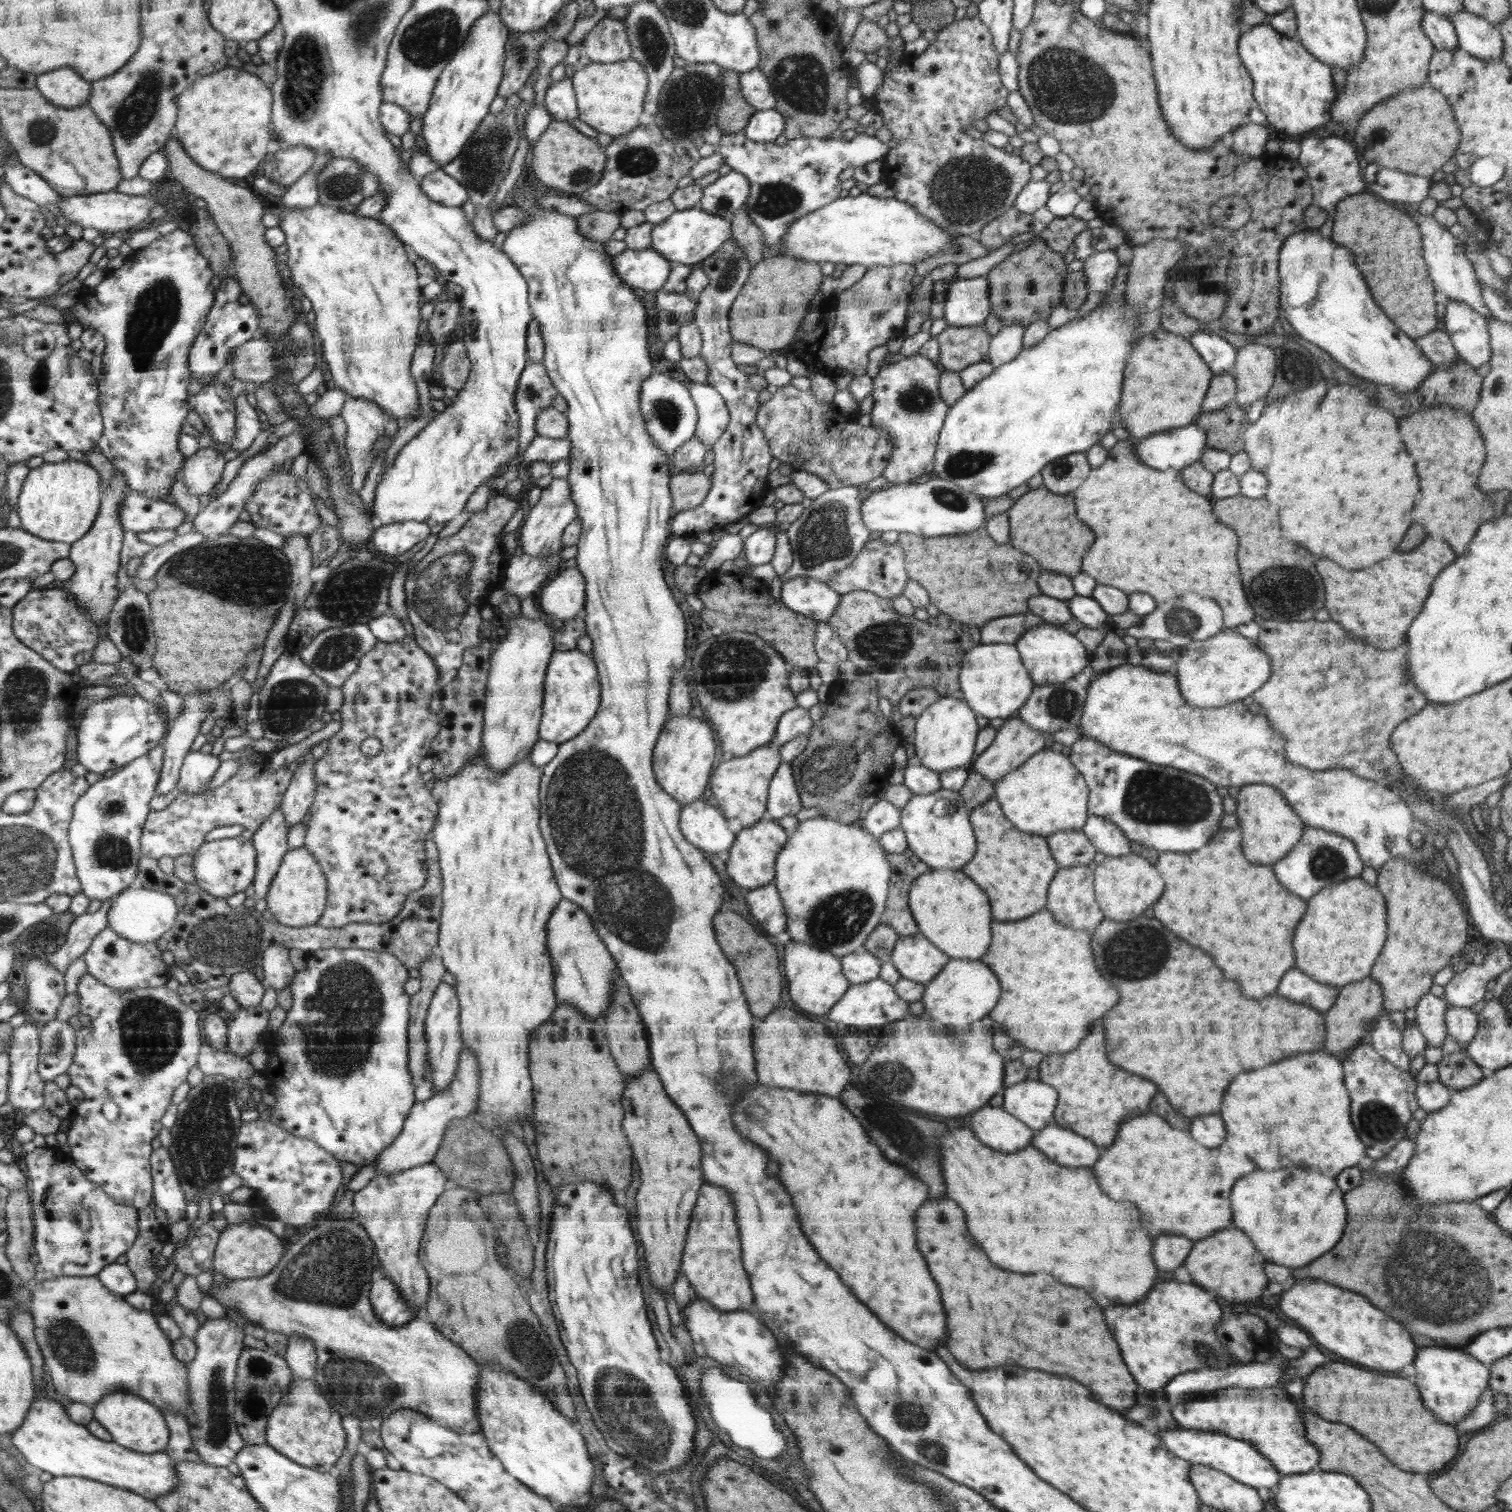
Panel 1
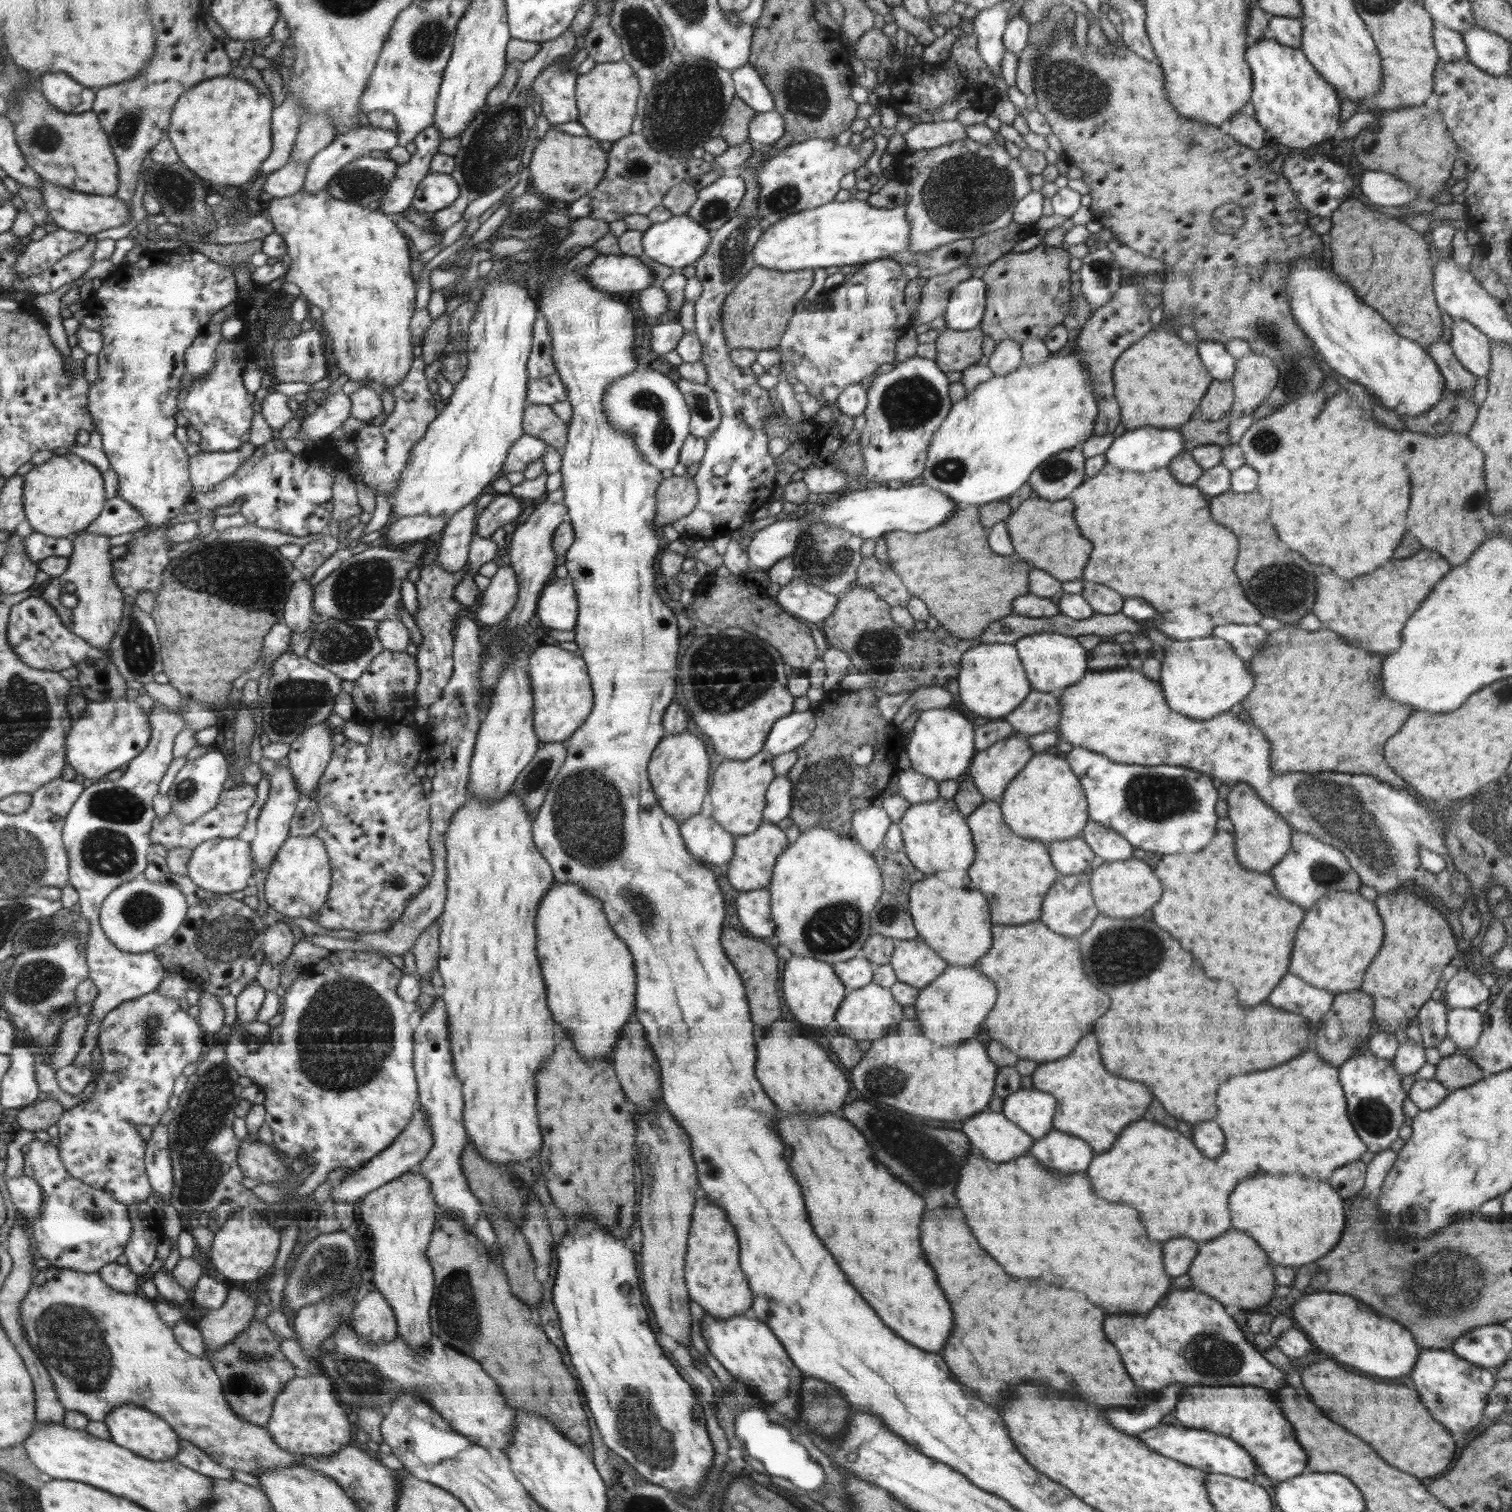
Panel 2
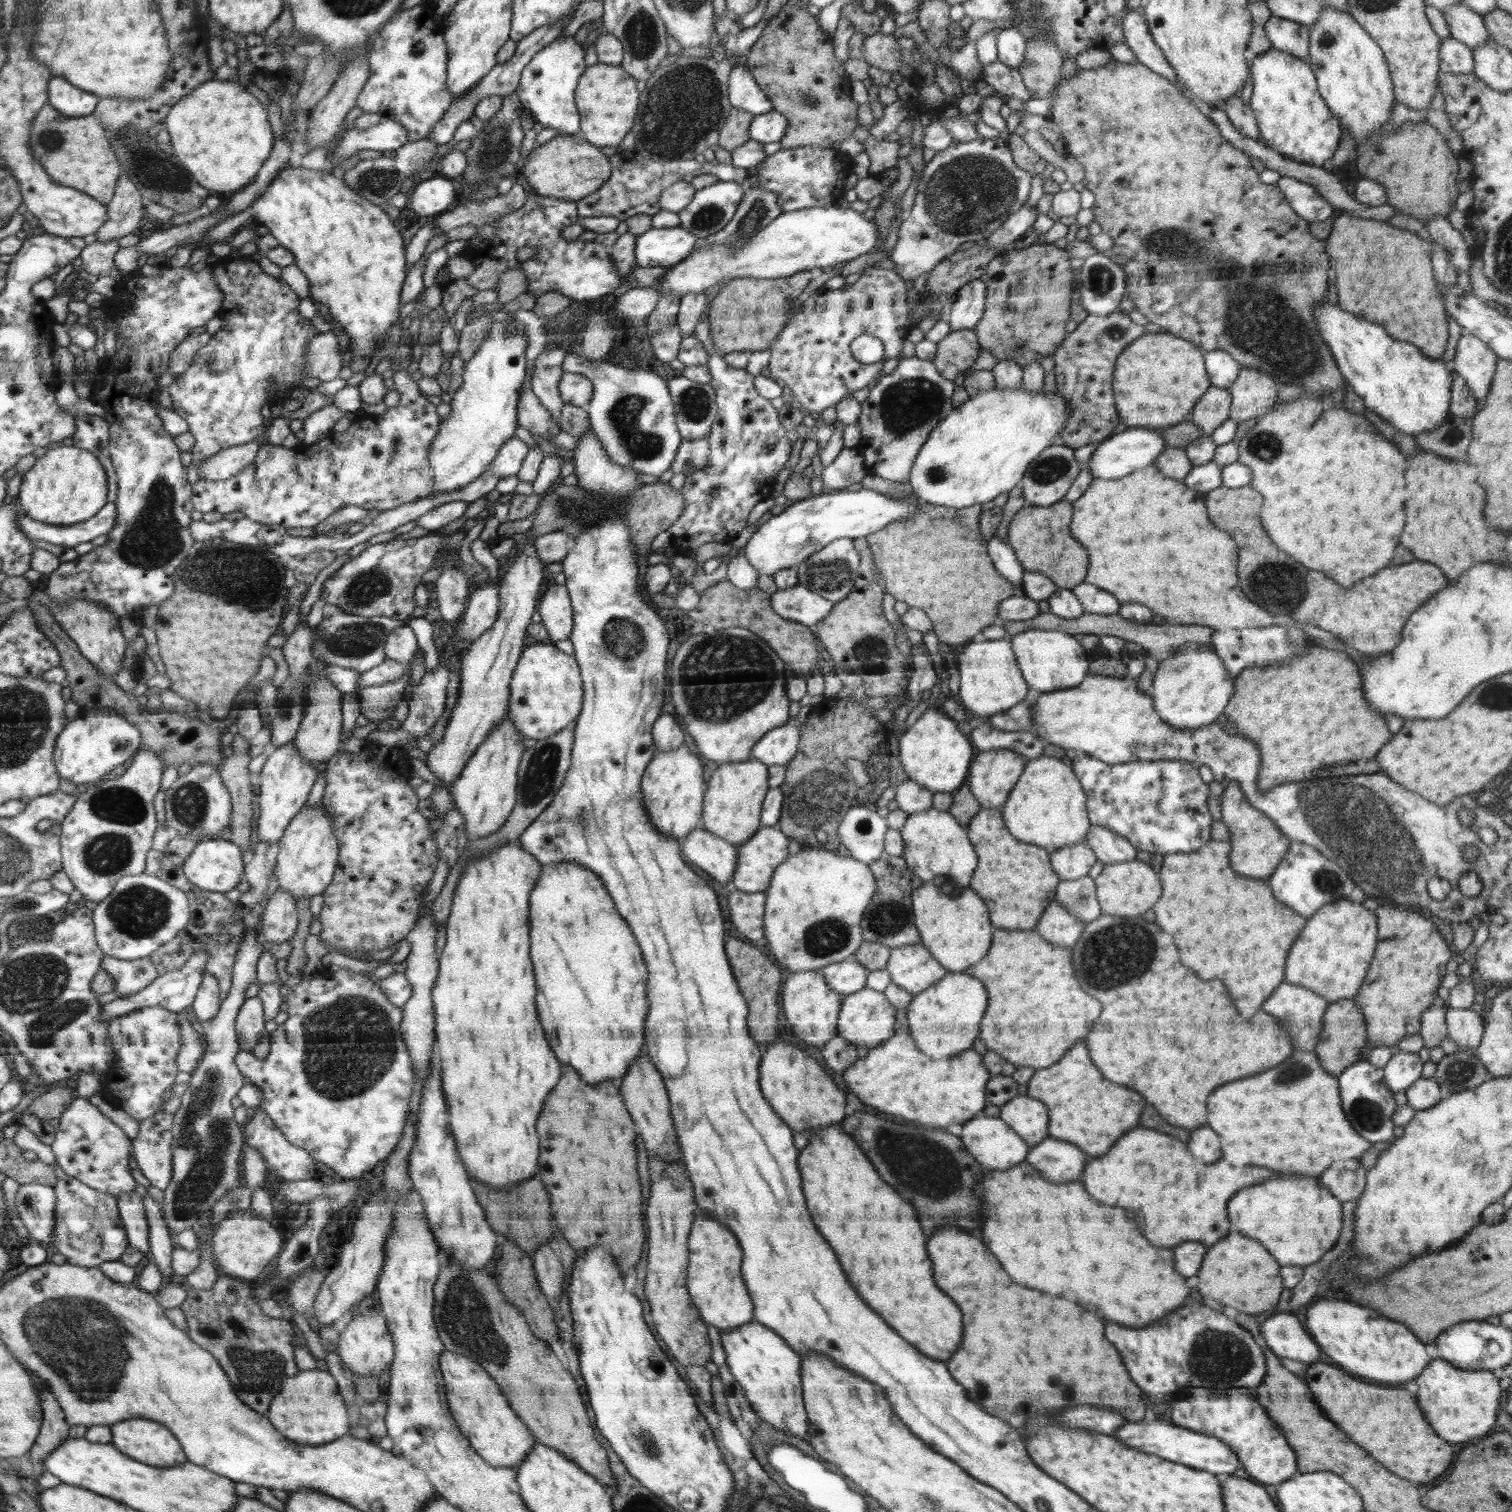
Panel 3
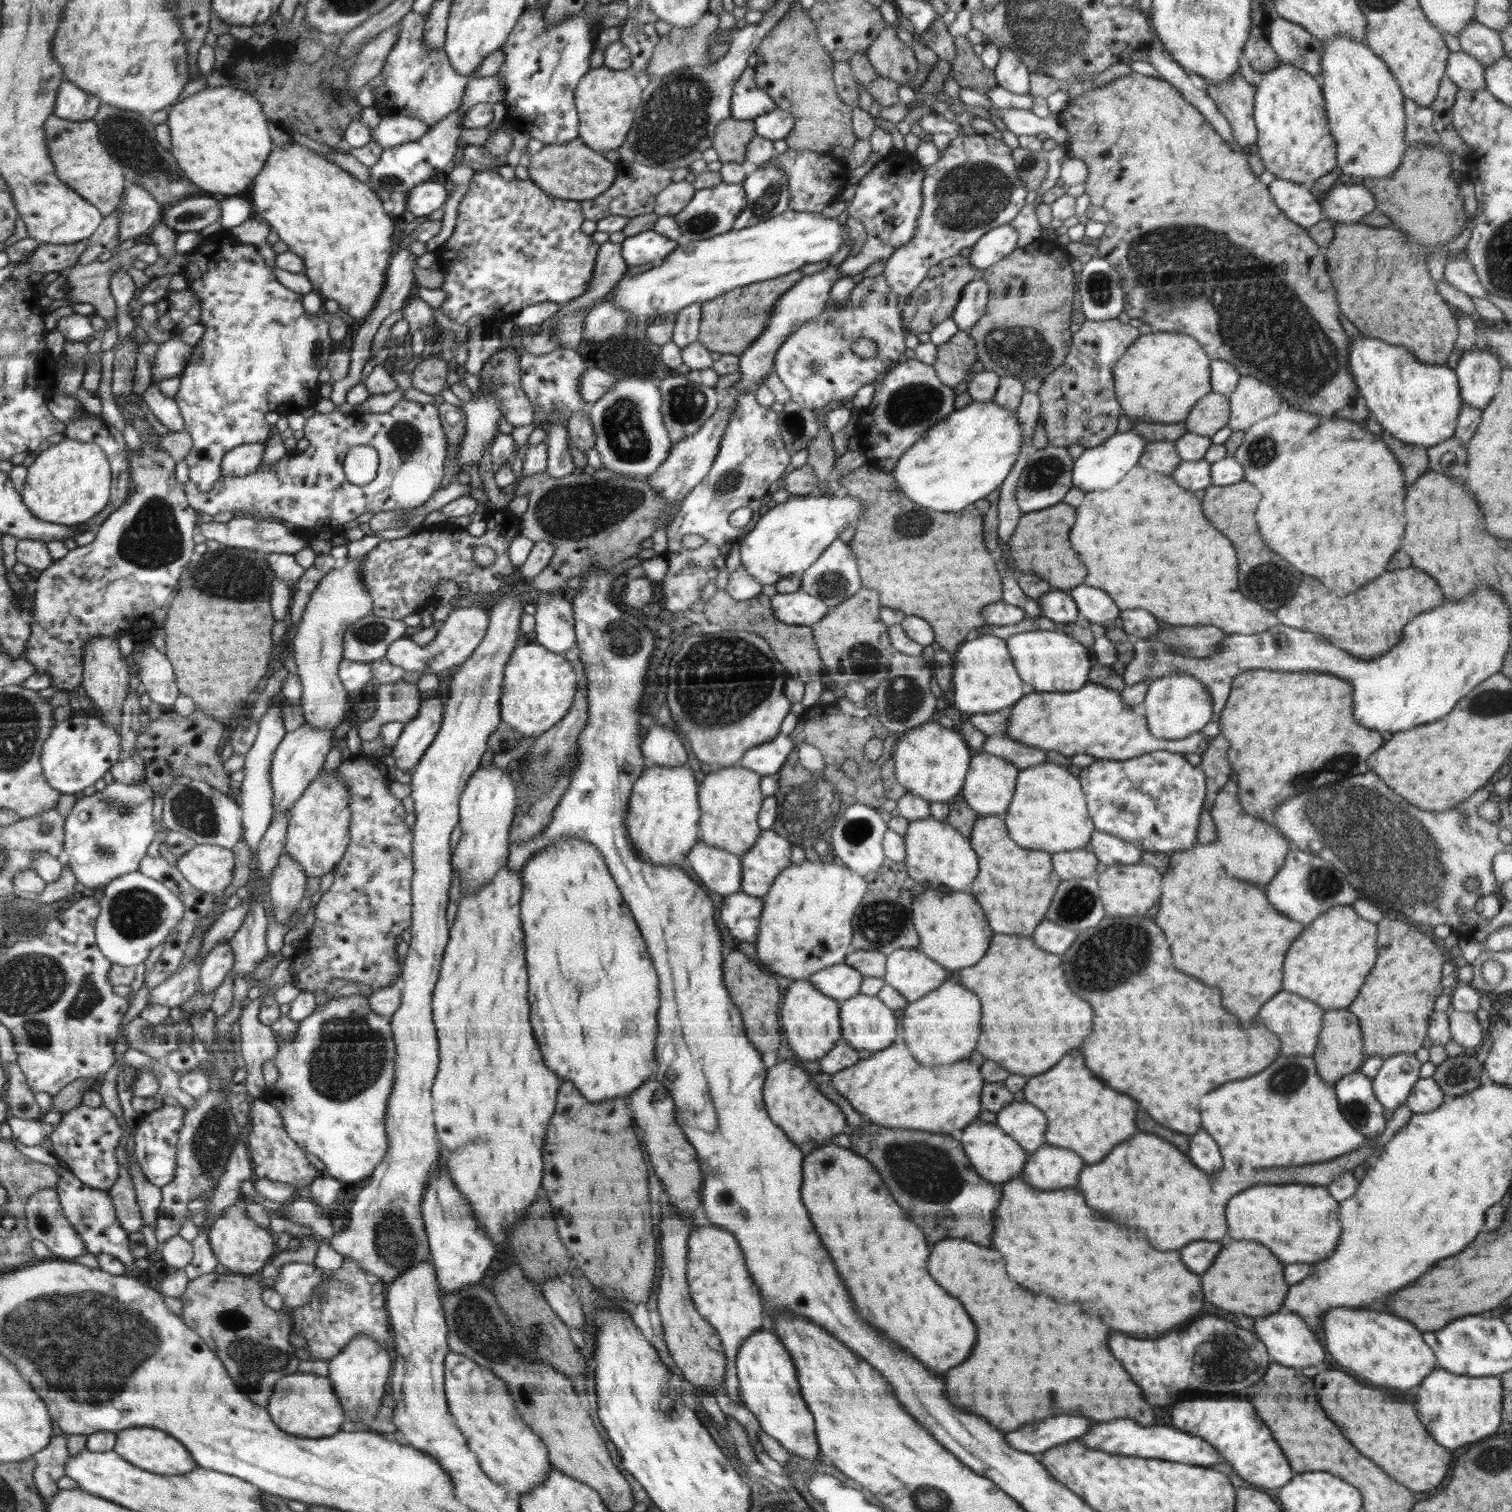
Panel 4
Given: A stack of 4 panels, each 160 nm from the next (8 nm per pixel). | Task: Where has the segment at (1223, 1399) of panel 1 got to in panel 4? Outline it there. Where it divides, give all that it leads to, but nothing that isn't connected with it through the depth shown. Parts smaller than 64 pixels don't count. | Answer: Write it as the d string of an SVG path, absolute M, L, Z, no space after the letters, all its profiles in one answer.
M1196 1396L1194 1400L1186 1400L1172 1406L1174 1426L1209 1442L1221 1456L1224 1456L1225 1463L1232 1464L1236 1474L1246 1482L1262 1488L1280 1488L1290 1482L1292 1470L1284 1460L1280 1446L1274 1442L1270 1430L1254 1412L1254 1406L1250 1401L1237 1398L1210 1400L1210 1397L1204 1400L1204 1397Z

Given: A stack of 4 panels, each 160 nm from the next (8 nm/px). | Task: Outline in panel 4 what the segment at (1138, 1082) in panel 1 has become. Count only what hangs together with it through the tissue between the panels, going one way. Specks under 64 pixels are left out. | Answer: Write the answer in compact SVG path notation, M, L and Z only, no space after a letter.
M1070 1050L1058 1064L1047 1072L1031 1077L1023 1089L1026 1101L1039 1108L1047 1119L1045 1142L1050 1146L1072 1148L1084 1162L1100 1162L1116 1144L1136 1134L1136 1110L1138 1104L1112 1088L1106 1088L1100 1080L1092 1078L1084 1068L1080 1050Z

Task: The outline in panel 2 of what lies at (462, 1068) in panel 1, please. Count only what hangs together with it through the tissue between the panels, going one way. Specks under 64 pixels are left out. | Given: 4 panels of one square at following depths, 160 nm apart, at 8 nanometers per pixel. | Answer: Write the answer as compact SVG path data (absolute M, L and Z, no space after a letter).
M420 1107L415 1116L408 1122L407 1129L396 1139L388 1149L377 1154L372 1161L368 1161L354 1175L346 1176L339 1184L331 1190L330 1199L340 1203L357 1203L366 1197L372 1190L380 1188L383 1184L398 1178L400 1175L415 1169L417 1164L426 1156L426 1153L432 1148L432 1131L425 1120L425 1110Z

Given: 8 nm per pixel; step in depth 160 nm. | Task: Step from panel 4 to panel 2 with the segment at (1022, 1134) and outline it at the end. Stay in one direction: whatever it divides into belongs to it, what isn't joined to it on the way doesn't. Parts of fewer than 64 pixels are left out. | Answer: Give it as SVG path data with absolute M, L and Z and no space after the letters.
M1020 1088L1003 1101L1002 1113L1005 1117L1035 1140L1053 1130L1056 1098L1052 1094L1034 1088Z

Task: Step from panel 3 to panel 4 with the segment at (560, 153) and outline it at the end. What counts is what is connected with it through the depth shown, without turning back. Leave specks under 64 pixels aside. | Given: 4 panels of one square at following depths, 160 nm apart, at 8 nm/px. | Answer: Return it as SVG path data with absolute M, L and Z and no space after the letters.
M581 139L564 145L546 145L540 152L530 157L528 176L539 186L539 190L569 201L587 201L608 191L618 177L614 164L608 162L602 154L594 152Z

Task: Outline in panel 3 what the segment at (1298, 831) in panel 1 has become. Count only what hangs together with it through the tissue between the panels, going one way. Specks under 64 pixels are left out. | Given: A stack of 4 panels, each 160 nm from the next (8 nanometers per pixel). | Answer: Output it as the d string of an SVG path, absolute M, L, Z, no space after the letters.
M1238 781L1225 784L1221 795L1221 821L1227 826L1231 844L1230 864L1238 874L1252 878L1268 878L1280 864L1289 849L1291 840L1261 810L1254 808L1245 797Z

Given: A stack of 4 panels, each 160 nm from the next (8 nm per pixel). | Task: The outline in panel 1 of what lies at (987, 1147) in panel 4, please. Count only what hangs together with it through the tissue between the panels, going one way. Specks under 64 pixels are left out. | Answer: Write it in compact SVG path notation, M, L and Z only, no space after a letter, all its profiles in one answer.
M990 1104L976 1111L970 1126L982 1144L1008 1153L1028 1147L1036 1134L1003 1107L994 1107Z

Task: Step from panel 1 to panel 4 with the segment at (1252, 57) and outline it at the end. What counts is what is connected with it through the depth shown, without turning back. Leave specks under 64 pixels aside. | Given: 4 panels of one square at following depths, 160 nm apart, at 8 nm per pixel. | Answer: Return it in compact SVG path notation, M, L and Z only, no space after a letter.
M1279 64L1268 72L1258 74L1255 86L1253 118L1258 130L1255 144L1265 170L1270 171L1276 179L1291 180L1306 186L1334 170L1337 167L1336 145L1330 135L1320 79L1291 64Z

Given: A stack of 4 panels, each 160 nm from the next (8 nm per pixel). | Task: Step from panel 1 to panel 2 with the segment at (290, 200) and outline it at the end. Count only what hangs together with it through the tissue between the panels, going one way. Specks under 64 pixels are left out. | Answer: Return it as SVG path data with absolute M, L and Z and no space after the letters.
M362 125L362 128L356 128L356 130L350 130L346 134L335 136L335 140L330 145L311 158L306 177L304 177L302 192L318 193L320 190L326 189L330 180L349 162L369 155L374 150L387 152L396 146L398 146L397 134L394 134L392 130L378 127L367 128Z

